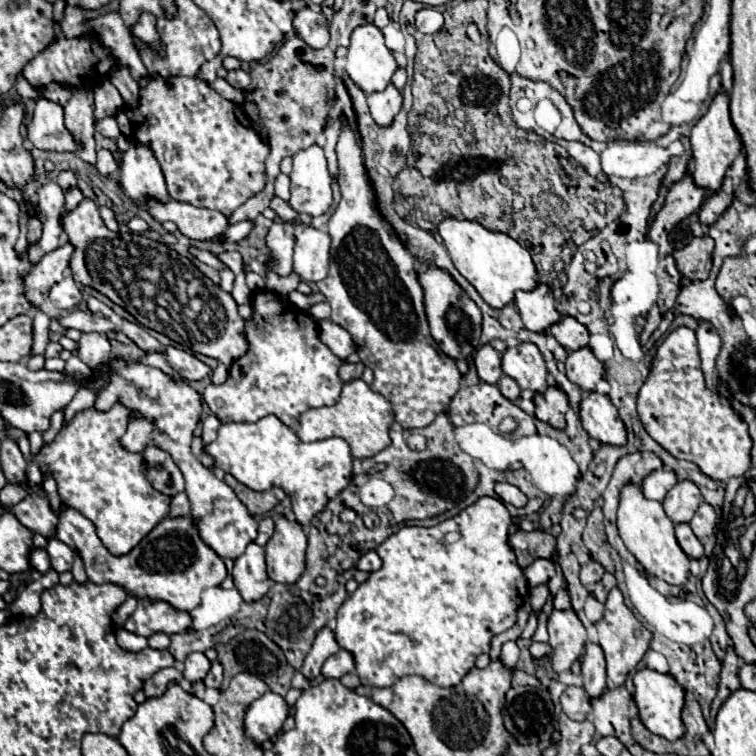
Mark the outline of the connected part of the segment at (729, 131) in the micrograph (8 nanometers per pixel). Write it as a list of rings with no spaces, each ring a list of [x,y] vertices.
[[[722,88],[712,98],[708,112],[692,128],[690,140],[692,140],[692,154],[694,154],[694,172],[692,172],[694,182],[698,186],[704,186],[710,192],[716,192],[722,184],[726,170],[730,168],[734,158],[740,154],[740,146],[742,146],[740,136],[738,136],[738,132],[730,120],[730,98]]]

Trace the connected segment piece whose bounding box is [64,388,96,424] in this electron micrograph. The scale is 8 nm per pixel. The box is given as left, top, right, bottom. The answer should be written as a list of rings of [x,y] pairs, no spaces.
[[[80,388],[76,392],[76,396],[72,398],[72,402],[66,406],[66,418],[64,418],[64,424],[70,422],[74,418],[76,412],[80,410],[86,410],[86,408],[92,408],[96,402],[96,388]]]

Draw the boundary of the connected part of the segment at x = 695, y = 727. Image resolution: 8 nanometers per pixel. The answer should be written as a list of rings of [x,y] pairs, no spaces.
[[[686,694],[686,706],[684,706],[684,712],[682,712],[682,720],[684,720],[686,732],[692,734],[692,736],[704,738],[710,732],[708,726],[706,726],[706,722],[704,722],[700,704],[694,700],[692,694]]]

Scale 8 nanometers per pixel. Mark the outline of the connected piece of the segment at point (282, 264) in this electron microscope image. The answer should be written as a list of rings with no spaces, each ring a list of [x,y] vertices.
[[[273,220],[268,232],[268,248],[272,252],[272,258],[268,262],[270,270],[274,270],[280,276],[286,276],[292,272],[292,248],[294,248],[294,238],[288,238],[285,223]]]

